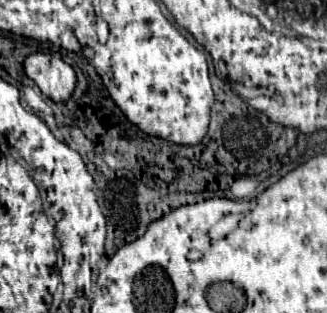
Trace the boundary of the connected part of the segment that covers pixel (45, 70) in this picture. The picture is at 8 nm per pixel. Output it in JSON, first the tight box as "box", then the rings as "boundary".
{"box":[25,53,77,101],"boundary":[[[33,53],[25,59],[25,73],[33,79],[41,93],[47,95],[51,101],[67,101],[77,85],[77,75],[71,65],[61,61],[59,57]]]}

